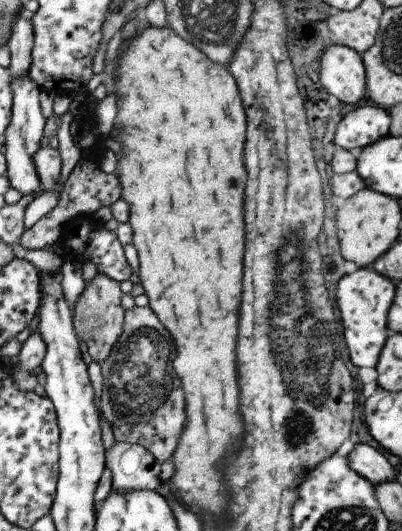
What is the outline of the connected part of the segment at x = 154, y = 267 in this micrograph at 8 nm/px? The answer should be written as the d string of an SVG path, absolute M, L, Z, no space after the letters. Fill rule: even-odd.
M169 24L164 28L150 25L134 38L125 42L121 61L117 66L117 81L115 82L115 96L118 112L114 118L114 126L119 129L117 140L122 144L118 155L119 169L117 175L122 182L122 198L129 204L131 213L129 222L133 226L133 244L138 252L140 264L139 276L144 293L149 298L150 307L158 312L158 318L166 324L166 328L174 334L178 344L178 358L174 362L178 374L182 376L186 398L188 398L188 414L190 424L182 436L182 444L174 456L176 462L176 476L172 478L172 486L176 488L182 502L186 502L192 510L206 510L212 514L222 514L228 506L226 500L226 486L218 472L218 462L222 460L224 452L230 448L240 446L244 436L244 424L240 418L240 388L238 388L238 366L236 366L236 342L238 342L238 312L242 300L242 278L244 278L244 252L246 252L246 224L244 224L244 188L248 180L246 164L244 164L244 148L246 148L246 110L242 104L242 96L238 84L230 69L222 63L213 61L201 48L190 41L183 39Z

